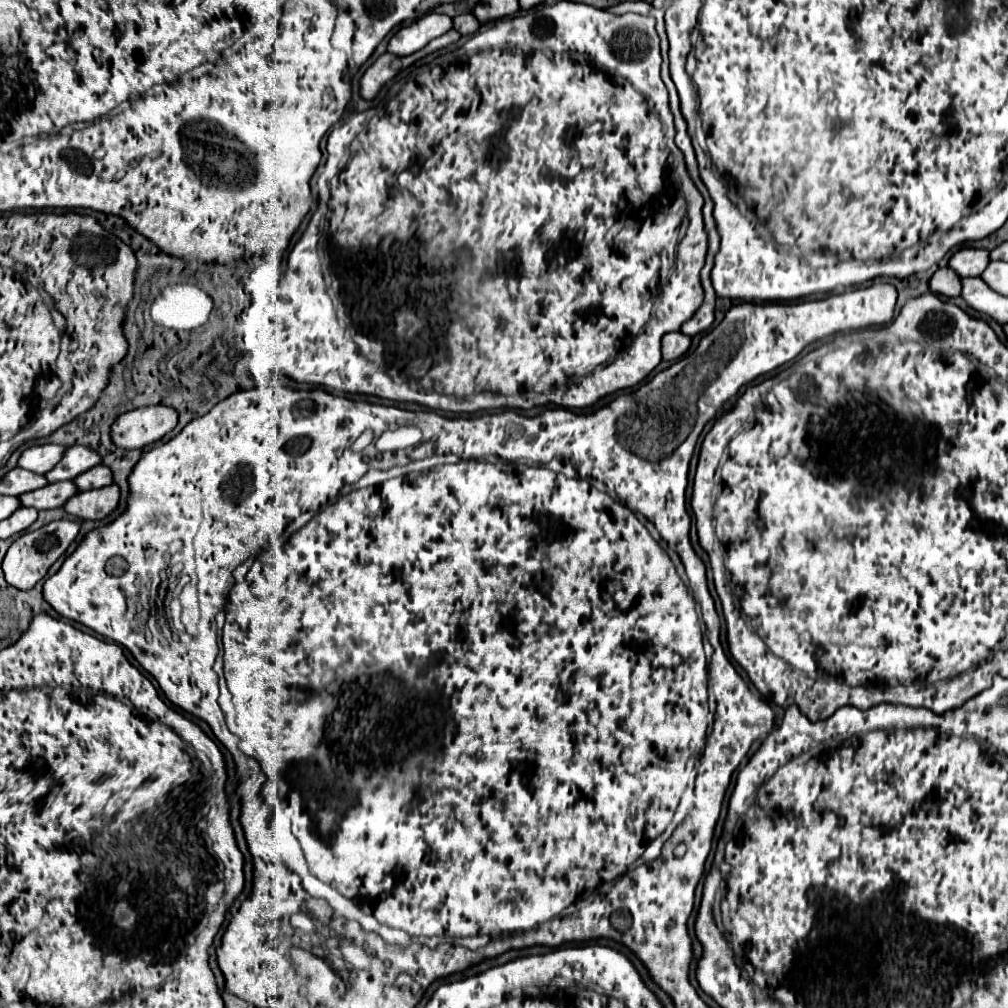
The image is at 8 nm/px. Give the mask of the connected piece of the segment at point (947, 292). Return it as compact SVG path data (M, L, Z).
M943 267L931 277L929 287L933 293L941 293L945 297L959 297L961 295L961 277L951 267Z

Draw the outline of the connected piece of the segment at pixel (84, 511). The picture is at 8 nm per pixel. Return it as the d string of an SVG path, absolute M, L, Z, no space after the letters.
M113 483L109 487L101 489L91 489L91 491L81 491L79 495L71 497L67 505L63 507L67 513L87 521L103 521L107 519L119 505L119 487Z

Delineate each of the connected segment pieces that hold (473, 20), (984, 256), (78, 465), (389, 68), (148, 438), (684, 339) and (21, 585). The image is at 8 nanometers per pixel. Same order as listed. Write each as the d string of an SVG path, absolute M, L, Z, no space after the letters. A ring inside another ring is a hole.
M465 13L465 15L457 15L455 19L453 19L453 29L457 29L461 35L471 35L471 33L475 33L479 27L481 27L481 23L477 21L477 17L473 15L473 13Z
M959 249L949 265L961 275L961 277L979 277L987 265L989 265L989 251L985 249Z
M75 445L67 449L67 455L63 455L63 463L59 463L59 467L55 467L53 471L47 473L49 483L57 483L57 481L67 481L67 479L75 479L77 475L101 465L101 455L97 451L93 451L91 447L83 447L83 445Z
M385 53L365 71L365 75L361 77L361 97L363 99L373 99L379 93L379 89L397 75L397 69L393 67L395 61L397 61L395 55Z
M151 405L139 407L135 411L123 413L113 427L111 439L117 447L123 449L141 449L163 439L169 431L175 429L179 421L179 413L167 405Z
M675 331L675 333L667 333L663 335L661 339L661 355L663 355L663 361L675 361L679 357L683 357L687 353L691 345L691 337Z
M53 521L37 531L27 531L23 533L19 539L13 541L13 545L9 547L5 559L3 559L3 573L5 573L5 581L17 589L31 589L39 579L43 579L49 571L49 567L67 551L67 547L75 541L75 537L79 535L81 523L77 521Z

